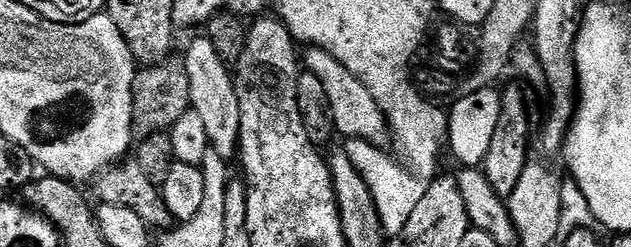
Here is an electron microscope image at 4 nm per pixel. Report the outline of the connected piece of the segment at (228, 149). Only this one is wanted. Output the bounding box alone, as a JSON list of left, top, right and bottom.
[182,36,242,163]

